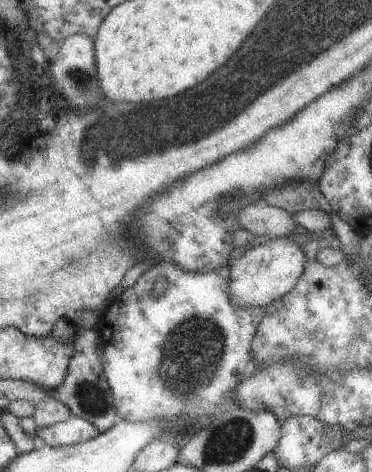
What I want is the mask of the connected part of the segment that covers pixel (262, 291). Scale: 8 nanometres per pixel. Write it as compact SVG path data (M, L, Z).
M274 237L262 245L248 248L240 258L232 260L227 284L231 303L237 307L263 309L290 292L307 261L301 246L290 242L287 237Z

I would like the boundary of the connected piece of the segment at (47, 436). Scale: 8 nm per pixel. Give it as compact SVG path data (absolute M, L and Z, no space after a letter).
M71 414L66 420L49 427L39 426L35 438L41 444L57 447L86 442L101 432L91 422Z

